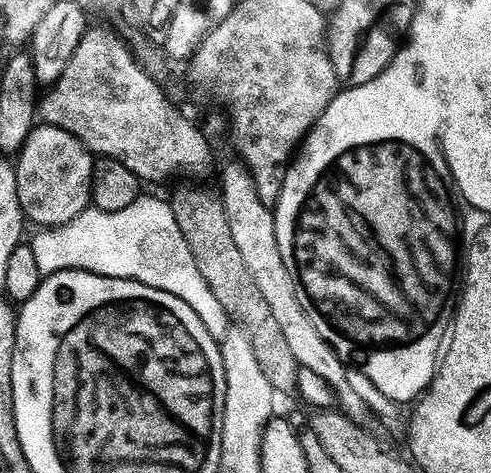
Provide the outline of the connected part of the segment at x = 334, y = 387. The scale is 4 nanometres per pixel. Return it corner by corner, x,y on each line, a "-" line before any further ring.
238,161
224,166
221,172
221,192
219,191
226,216
230,222
233,239
241,250
241,256
256,281
258,291
264,296
268,306
270,321
275,321
274,329
278,331
289,344
295,361
299,366
309,368
327,382
328,391
339,397
342,413
362,427
370,427
373,422
371,409
355,395
355,389
349,385
348,363
337,356
335,349
330,346
317,328
313,328
313,320
301,308
301,300
297,300
297,292
293,288
293,276
281,259
281,252
277,246
274,213
270,207
265,206
256,194
255,182
245,166

